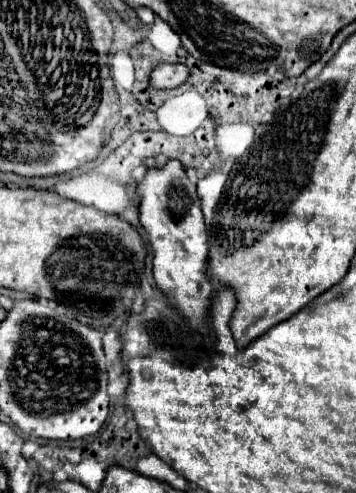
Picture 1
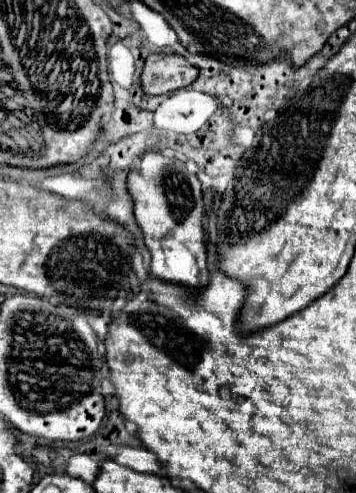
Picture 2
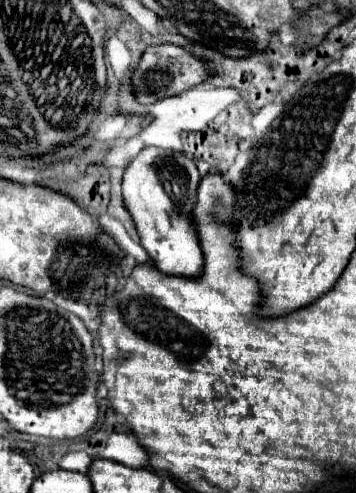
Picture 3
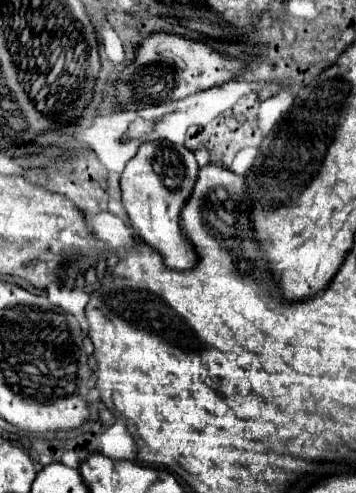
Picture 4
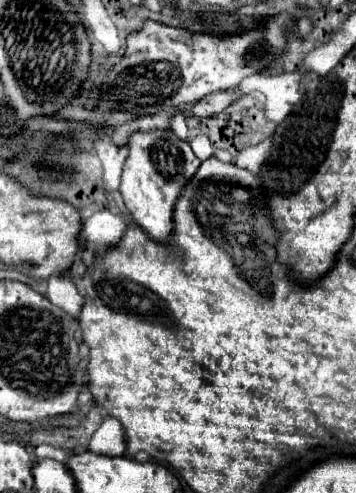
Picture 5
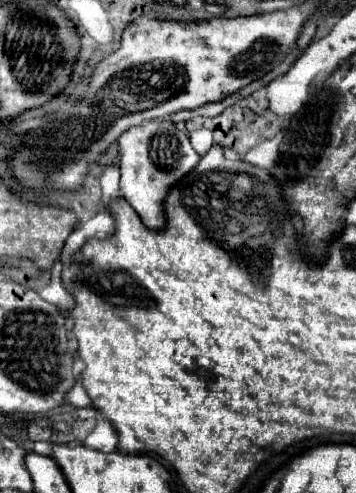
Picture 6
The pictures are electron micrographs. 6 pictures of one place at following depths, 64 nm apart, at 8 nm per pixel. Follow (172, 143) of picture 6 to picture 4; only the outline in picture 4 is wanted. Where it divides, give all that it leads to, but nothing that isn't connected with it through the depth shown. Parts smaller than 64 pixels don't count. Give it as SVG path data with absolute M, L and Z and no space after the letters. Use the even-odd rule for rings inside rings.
M146 142L138 154L126 164L122 172L122 204L130 216L134 234L144 240L152 250L164 256L168 268L192 268L196 264L196 250L180 228L180 208L188 202L198 176L198 162L184 146L172 146L170 142Z

